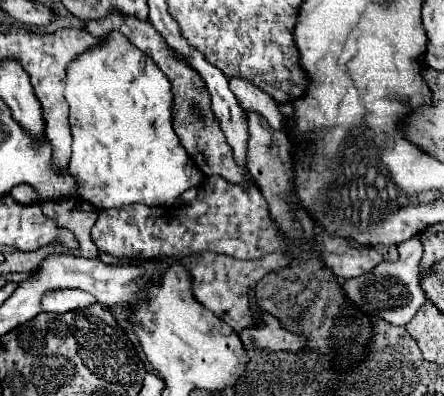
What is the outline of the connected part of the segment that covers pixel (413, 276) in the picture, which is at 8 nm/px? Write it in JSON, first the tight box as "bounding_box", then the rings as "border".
{"bounding_box":[344,234,426,326],"border":[[[420,234],[412,236],[408,242],[400,244],[400,258],[396,262],[380,262],[372,272],[352,278],[348,282],[344,282],[344,290],[348,292],[348,298],[352,298],[352,302],[364,310],[370,316],[380,316],[388,322],[392,322],[394,326],[406,326],[416,312],[420,310],[420,306],[424,306],[426,296],[420,288],[420,258],[422,258],[422,242],[420,242]]]}

